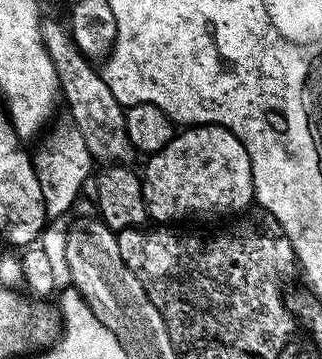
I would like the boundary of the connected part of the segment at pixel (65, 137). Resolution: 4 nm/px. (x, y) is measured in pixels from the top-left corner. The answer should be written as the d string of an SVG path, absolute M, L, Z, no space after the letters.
M65 121L63 123L48 135L45 141L46 149L39 153L36 152L33 159L43 191L46 213L50 219L40 234L39 244L48 256L50 268L53 269L55 285L61 291L72 284L66 255L66 231L68 226L66 222L54 221L54 219L65 214L72 207L85 181L89 175L92 176L93 170L91 171L91 169L93 165L95 166L95 159L90 155L79 129L72 122Z

